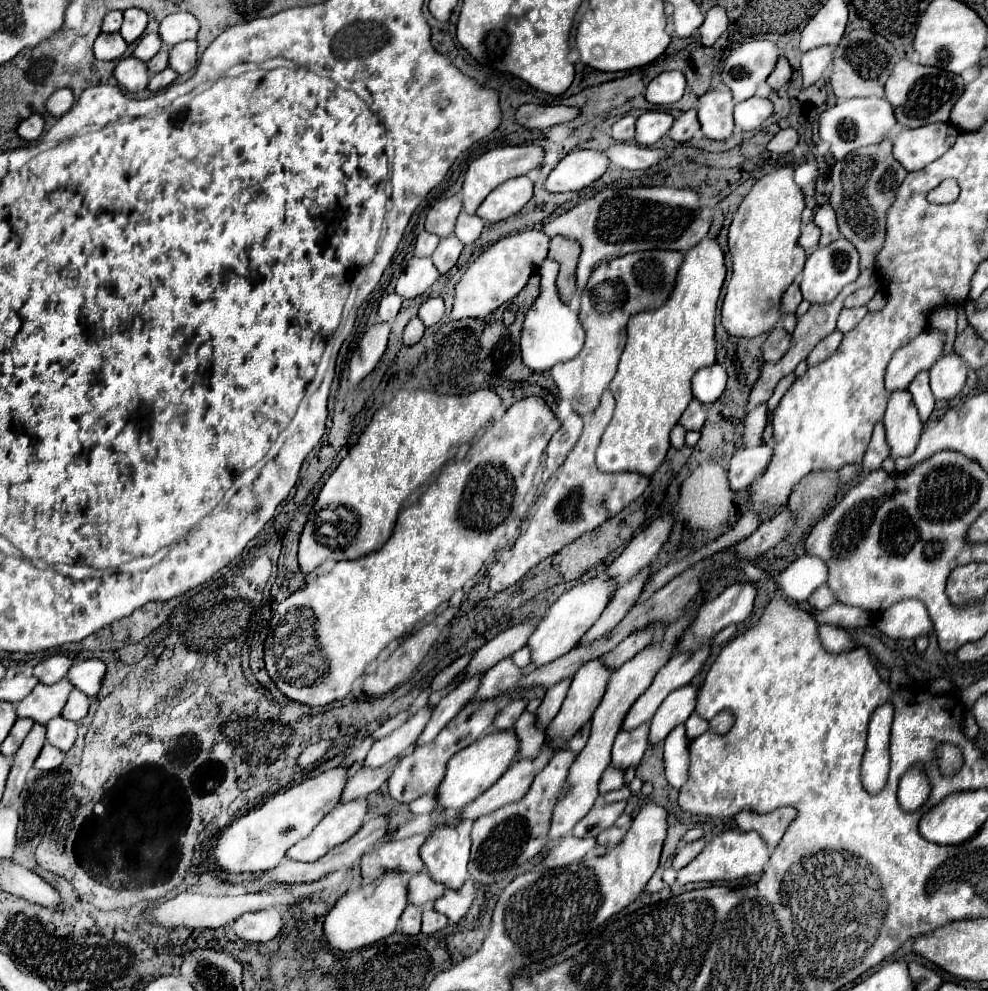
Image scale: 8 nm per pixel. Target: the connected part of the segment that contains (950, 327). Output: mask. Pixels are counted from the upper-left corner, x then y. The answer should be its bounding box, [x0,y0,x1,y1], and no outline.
[929,305,957,355]

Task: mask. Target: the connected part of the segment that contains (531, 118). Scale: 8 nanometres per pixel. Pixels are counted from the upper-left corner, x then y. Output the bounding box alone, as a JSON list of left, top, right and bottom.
[515,105,577,129]

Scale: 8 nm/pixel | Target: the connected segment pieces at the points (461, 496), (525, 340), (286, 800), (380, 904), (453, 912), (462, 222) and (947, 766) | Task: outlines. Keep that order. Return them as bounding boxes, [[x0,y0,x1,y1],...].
[[265,397,559,707],[521,259,585,371],[213,767,349,873],[325,871,407,951],[433,877,475,923],[453,211,483,245],[937,743,963,775]]

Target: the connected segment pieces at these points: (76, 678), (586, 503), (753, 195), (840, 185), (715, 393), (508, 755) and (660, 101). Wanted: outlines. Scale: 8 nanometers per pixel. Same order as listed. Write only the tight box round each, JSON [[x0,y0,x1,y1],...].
[[67,659,107,697],[489,389,649,593],[721,167,805,337],[829,141,907,269],[693,363,727,405],[439,729,519,811],[645,71,687,105]]

